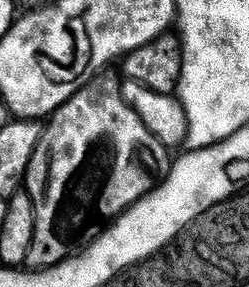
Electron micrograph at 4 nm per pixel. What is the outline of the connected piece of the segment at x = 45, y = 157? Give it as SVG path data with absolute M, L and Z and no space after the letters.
M107 71L88 80L42 126L25 178L25 192L33 199L35 208L33 247L29 247L26 264L28 270L48 269L66 261L72 256L75 240L86 229L114 222L126 209L151 192L169 168L169 151L153 139L137 111L125 103L123 86L120 78L116 77Z

